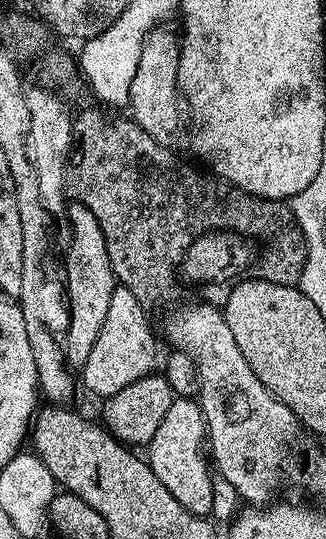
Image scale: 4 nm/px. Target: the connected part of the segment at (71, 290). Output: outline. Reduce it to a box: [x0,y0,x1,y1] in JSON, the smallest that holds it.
[65,202,117,369]

